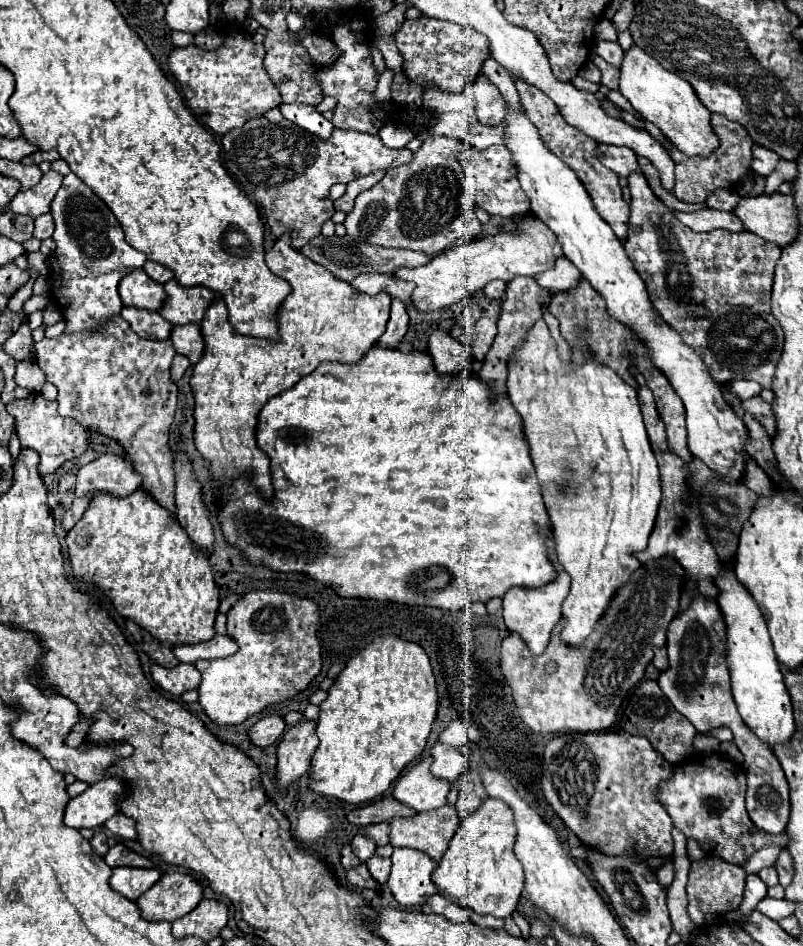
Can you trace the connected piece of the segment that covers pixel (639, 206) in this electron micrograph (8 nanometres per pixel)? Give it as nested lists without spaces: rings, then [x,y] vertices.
[[[632,172],[628,176],[628,188],[632,194],[632,214],[624,250],[636,272],[646,282],[650,300],[660,312],[662,320],[668,322],[692,350],[696,350],[716,382],[728,384],[736,378],[744,378],[758,382],[762,388],[770,388],[784,342],[782,328],[770,312],[772,276],[780,258],[780,248],[750,232],[692,232],[688,226],[678,222],[672,210],[668,210],[654,196],[642,172]]]

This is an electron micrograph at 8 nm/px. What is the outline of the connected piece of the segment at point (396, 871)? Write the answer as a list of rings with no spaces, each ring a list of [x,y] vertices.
[[[394,848],[392,854],[392,874],[388,880],[388,886],[396,898],[396,902],[402,908],[414,908],[414,906],[424,906],[432,894],[438,892],[436,884],[432,882],[432,872],[438,864],[424,852],[414,850],[414,848]]]

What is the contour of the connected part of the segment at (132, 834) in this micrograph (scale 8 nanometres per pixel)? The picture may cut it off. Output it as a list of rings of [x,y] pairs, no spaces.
[[[124,814],[112,816],[108,822],[104,822],[104,828],[124,840],[136,840],[136,822]]]

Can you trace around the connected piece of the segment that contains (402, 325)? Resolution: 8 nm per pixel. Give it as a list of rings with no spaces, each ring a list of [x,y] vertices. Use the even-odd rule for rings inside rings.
[[[392,300],[392,312],[390,312],[390,320],[386,326],[386,332],[382,334],[382,338],[378,340],[382,346],[386,348],[398,348],[402,336],[408,330],[408,314],[406,314],[406,304],[400,300]]]

